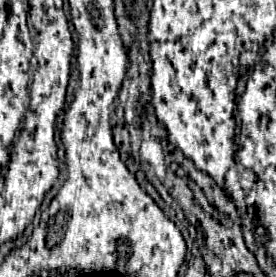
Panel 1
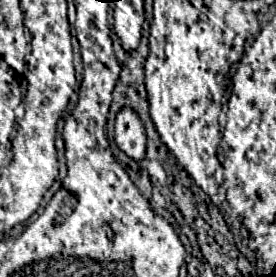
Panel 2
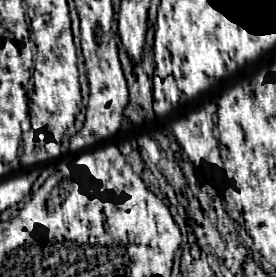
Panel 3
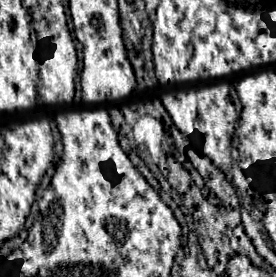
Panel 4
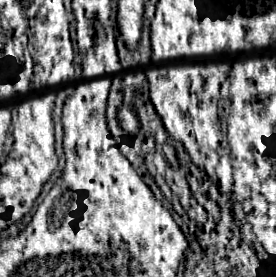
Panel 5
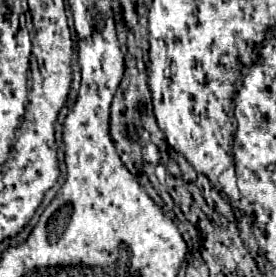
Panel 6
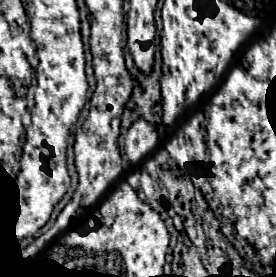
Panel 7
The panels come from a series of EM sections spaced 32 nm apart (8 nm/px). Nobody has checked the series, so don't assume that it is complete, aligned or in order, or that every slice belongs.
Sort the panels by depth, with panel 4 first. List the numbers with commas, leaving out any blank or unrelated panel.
4, 1, 6, 5, 3, 2, 7

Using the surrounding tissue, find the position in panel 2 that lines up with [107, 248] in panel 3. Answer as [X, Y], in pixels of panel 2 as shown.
[113, 265]

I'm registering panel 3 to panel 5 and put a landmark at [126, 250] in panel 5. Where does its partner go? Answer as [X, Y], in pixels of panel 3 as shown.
[121, 242]

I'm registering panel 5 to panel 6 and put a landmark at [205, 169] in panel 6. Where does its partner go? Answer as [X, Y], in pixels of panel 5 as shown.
[203, 157]

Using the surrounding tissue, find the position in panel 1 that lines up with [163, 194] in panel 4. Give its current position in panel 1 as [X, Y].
[167, 209]

